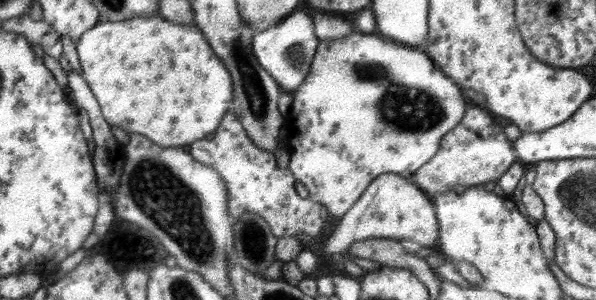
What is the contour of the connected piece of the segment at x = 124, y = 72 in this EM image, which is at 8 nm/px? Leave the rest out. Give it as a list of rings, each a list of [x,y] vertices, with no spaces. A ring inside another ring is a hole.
[[[162,17],[108,20],[85,31],[75,48],[82,67],[81,76],[96,95],[104,119],[128,133],[146,135],[160,147],[178,147],[206,137],[218,129],[224,114],[232,109],[231,75],[194,25],[174,25]]]

